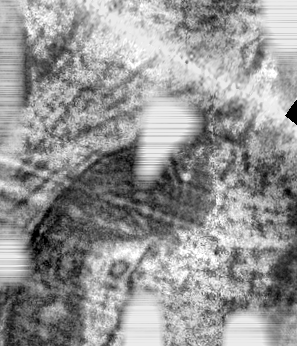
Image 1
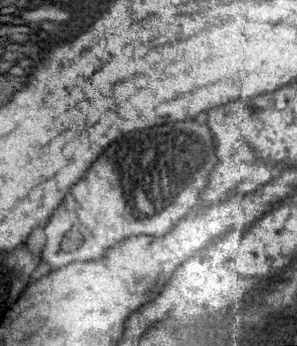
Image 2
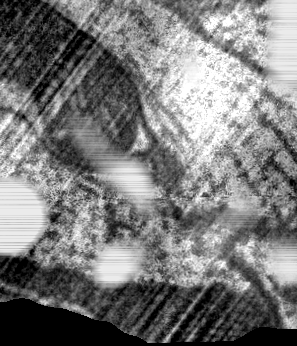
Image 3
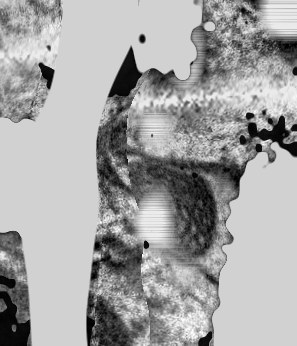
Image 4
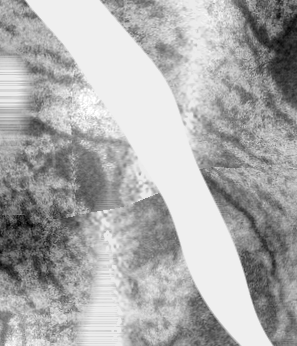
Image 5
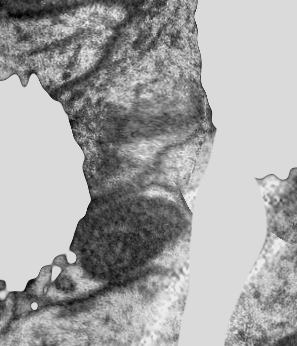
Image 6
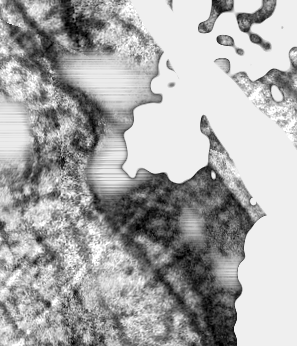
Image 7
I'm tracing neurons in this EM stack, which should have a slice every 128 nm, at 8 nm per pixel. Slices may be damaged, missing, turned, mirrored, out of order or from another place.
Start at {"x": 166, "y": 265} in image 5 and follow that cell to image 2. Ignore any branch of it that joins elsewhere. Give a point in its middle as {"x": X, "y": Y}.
{"x": 117, "y": 200}

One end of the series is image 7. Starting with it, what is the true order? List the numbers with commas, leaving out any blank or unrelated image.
7, 3, 1, 5, 2, 4, 6

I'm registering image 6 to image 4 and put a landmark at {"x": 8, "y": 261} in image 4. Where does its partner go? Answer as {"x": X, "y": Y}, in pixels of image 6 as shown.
{"x": 272, "y": 345}

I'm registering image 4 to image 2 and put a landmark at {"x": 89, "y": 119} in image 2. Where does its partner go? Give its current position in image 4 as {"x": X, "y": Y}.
{"x": 231, "y": 158}

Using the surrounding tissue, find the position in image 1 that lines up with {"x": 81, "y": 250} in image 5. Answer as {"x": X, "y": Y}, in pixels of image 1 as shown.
{"x": 183, "y": 242}

